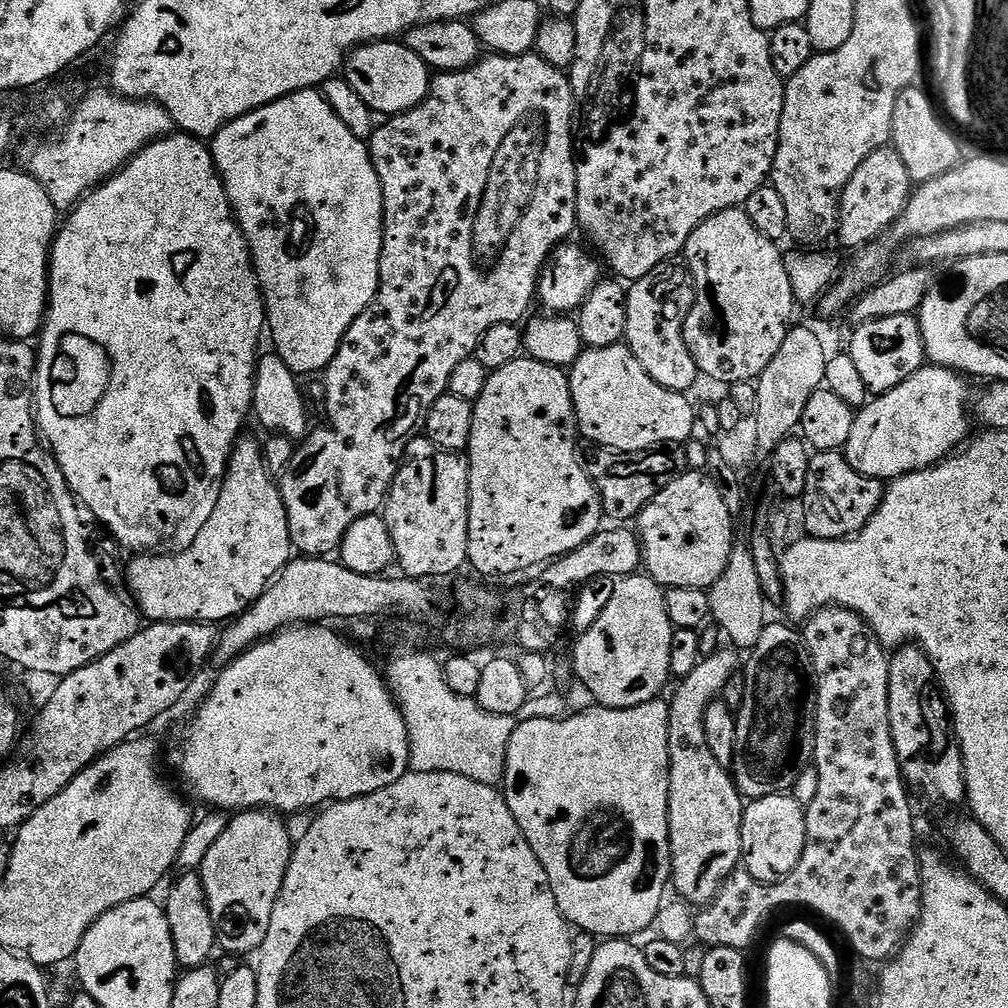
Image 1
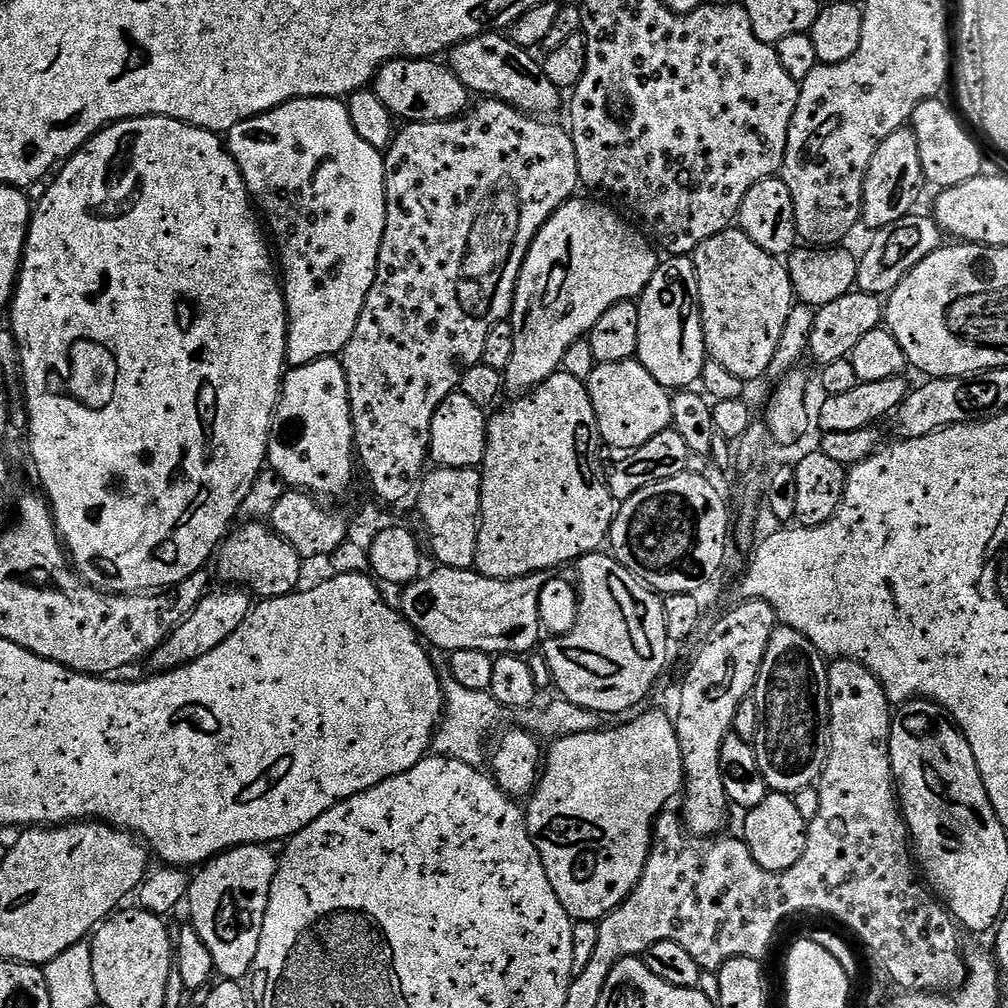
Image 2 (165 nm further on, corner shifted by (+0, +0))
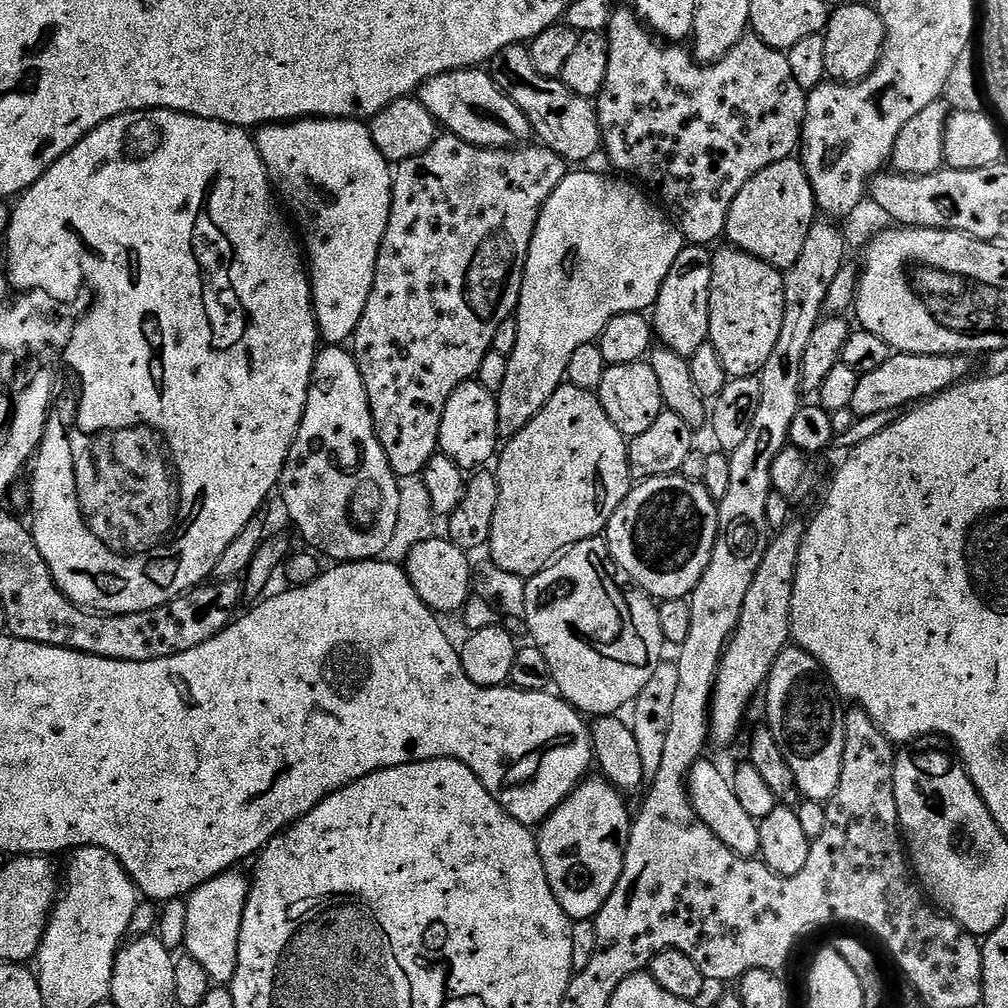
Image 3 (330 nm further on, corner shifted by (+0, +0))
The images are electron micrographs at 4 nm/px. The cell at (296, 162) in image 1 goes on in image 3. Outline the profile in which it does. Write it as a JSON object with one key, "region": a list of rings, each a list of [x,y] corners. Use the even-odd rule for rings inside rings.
{"region":[[[309,118],[277,122],[255,133],[256,149],[268,171],[279,199],[288,203],[295,227],[304,235],[302,248],[312,282],[312,308],[316,311],[316,326],[323,343],[344,346],[356,334],[358,322],[366,310],[378,262],[378,250],[390,222],[393,169],[390,161],[374,146],[367,123],[359,120],[329,120]]]}

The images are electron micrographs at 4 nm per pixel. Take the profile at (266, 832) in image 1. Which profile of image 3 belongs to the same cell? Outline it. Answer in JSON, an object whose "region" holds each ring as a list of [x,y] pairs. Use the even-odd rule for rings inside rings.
{"region":[[[229,870],[198,886],[186,898],[186,932],[183,951],[211,978],[213,985],[231,985],[238,966],[238,938],[248,901],[250,880],[240,870]]]}

